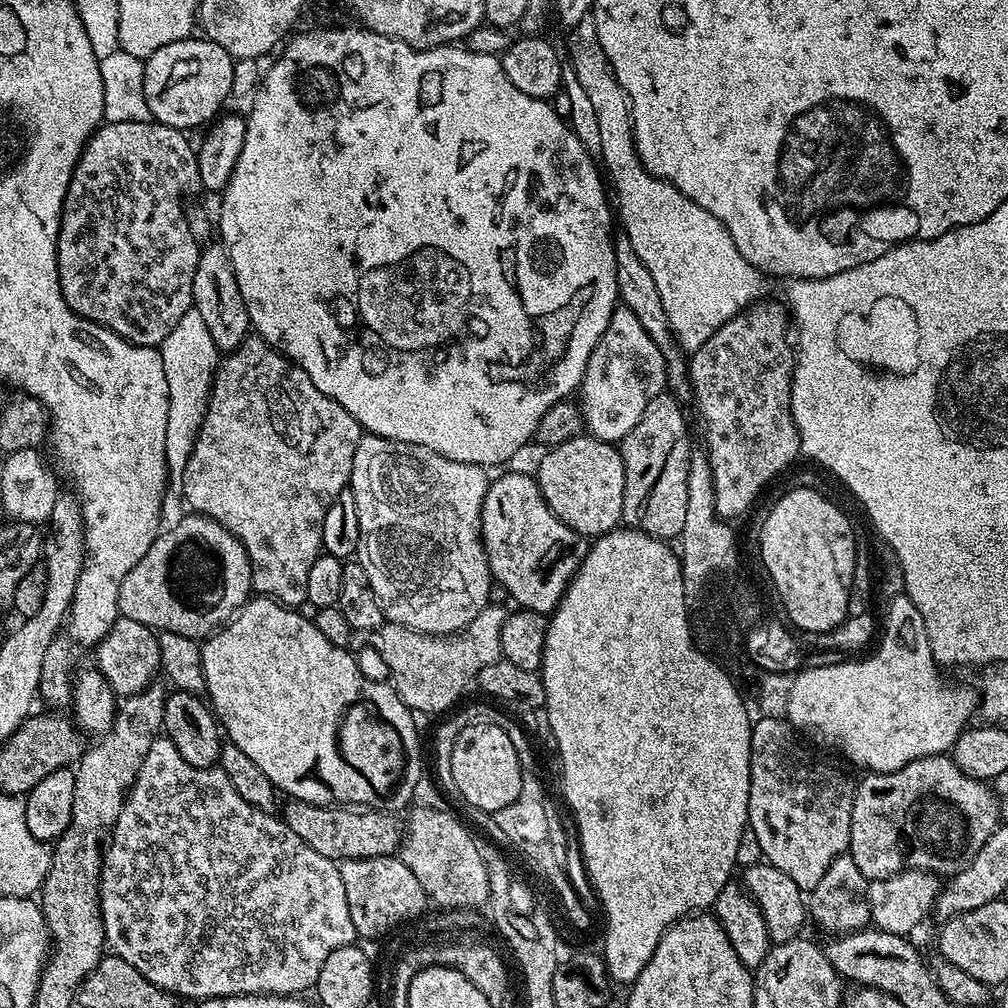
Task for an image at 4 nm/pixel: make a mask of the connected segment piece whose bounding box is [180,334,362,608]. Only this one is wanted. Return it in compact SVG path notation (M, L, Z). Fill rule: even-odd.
M250 334L234 351L227 353L217 363L216 377L212 380L212 397L208 400L207 412L203 416L194 450L191 451L190 459L186 462L180 482L183 483L182 492L191 511L211 517L220 525L226 526L243 542L248 560L251 562L252 587L257 593L270 596L288 607L298 608L306 602L306 577L310 574L314 562L322 554L322 523L325 522L326 511L329 510L334 499L349 487L354 454L362 444L360 436L362 437L360 423L341 404L334 402L326 394L322 394L318 386L310 382L310 374L306 374L306 370L299 368L294 361L283 356L277 348L267 344L260 336Z

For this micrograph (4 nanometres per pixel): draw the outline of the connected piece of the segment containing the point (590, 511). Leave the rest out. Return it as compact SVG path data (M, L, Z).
M581 434L570 438L570 442L562 442L558 446L547 449L543 453L540 465L534 471L536 484L542 490L542 498L546 506L570 530L579 536L595 538L605 536L623 521L622 494L624 493L624 463L620 457L619 447L607 440L598 440L591 434Z

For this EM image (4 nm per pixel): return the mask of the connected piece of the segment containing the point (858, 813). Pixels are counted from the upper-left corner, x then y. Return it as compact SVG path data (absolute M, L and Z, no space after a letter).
M948 754L923 756L893 772L865 777L854 794L848 852L870 882L909 868L951 878L972 863L1002 820L1002 804L993 789L962 774Z

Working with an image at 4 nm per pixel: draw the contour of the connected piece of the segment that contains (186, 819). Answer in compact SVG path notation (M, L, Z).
M158 738L154 741L150 746L150 750L146 750L146 758L138 770L136 781L132 784L122 810L118 814L118 822L112 827L110 839L107 841L104 850L104 863L100 865L100 909L102 910L102 922L104 923L104 942L110 949L111 955L130 962L130 966L134 966L134 970L138 970L138 974L142 974L142 978L154 982L154 986L158 986L162 991L170 992L177 998L185 996L186 999L193 1000L193 1002L213 1000L219 996L296 996L297 994L304 994L307 988L309 990L315 989L316 981L320 979L322 966L326 962L326 958L330 958L330 954L334 950L353 943L357 939L358 933L354 922L350 922L350 906L346 906L346 890L342 886L337 861L322 858L322 854L318 854L318 850L310 850L310 846L306 846L306 842L302 842L302 838L298 838L298 834L294 834L294 830L290 830L290 826L286 826L279 815L272 815L271 811L256 808L246 801L235 788L233 777L223 767L220 769L220 766L211 768L190 766L190 762L186 762L186 758L182 758L182 754L178 754L178 746L174 746L172 740Z

